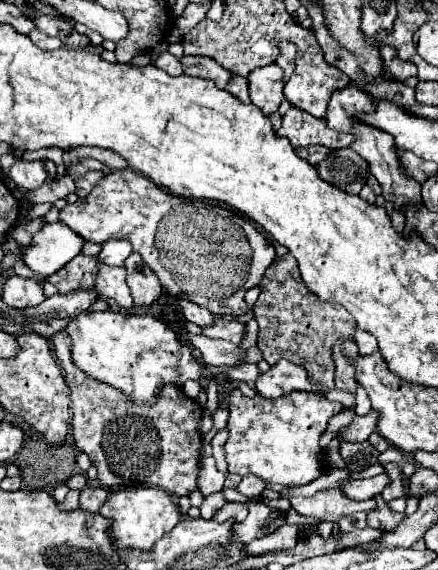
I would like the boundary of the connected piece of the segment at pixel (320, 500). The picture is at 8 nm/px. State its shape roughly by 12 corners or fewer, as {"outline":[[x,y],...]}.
{"outline":[[340,488],[296,496],[298,514],[338,522],[354,512],[376,510],[376,500],[356,502]]}

